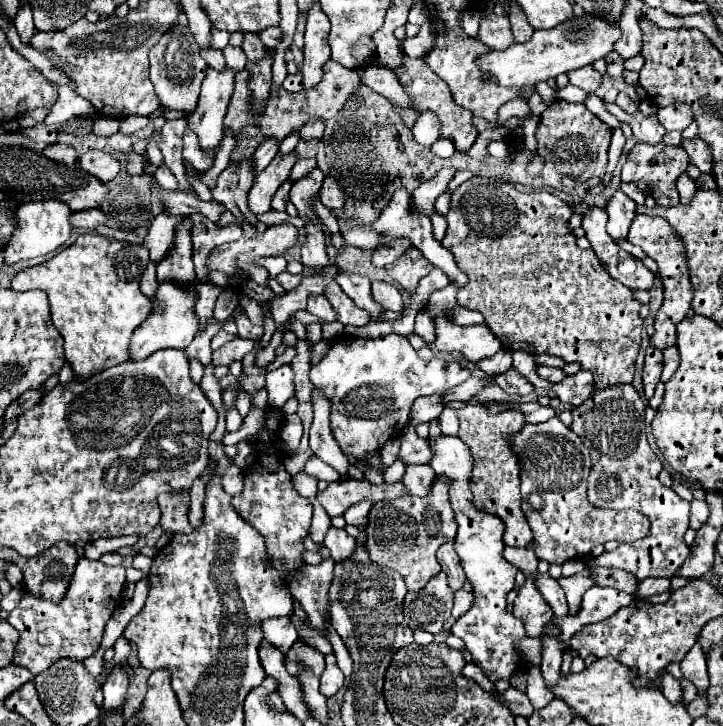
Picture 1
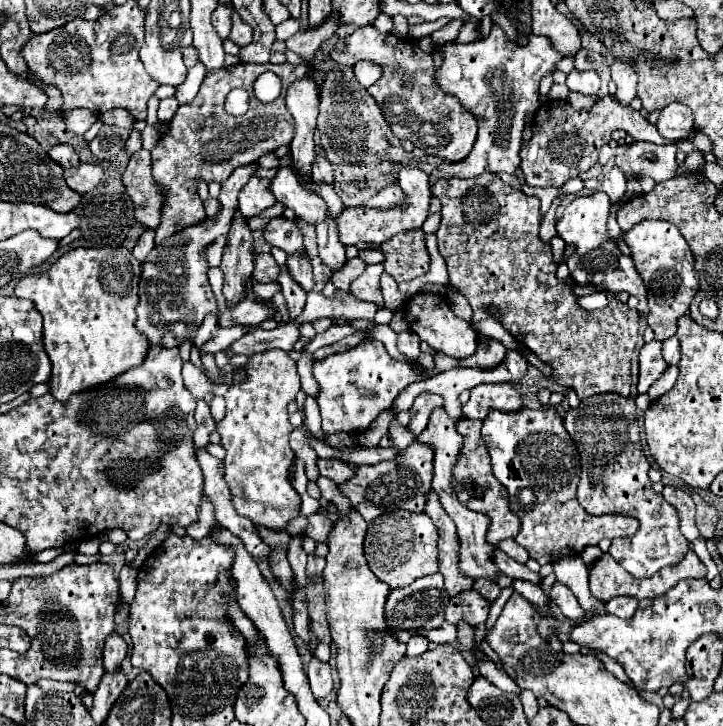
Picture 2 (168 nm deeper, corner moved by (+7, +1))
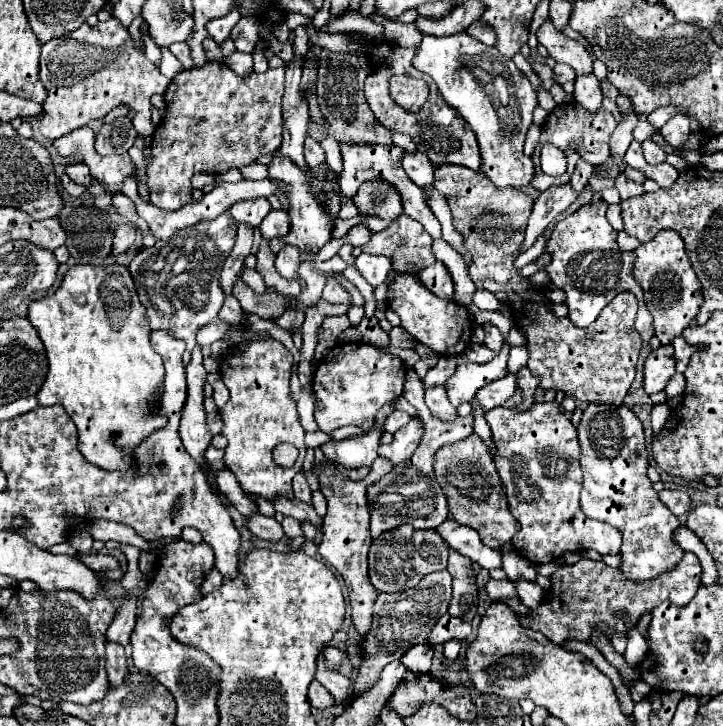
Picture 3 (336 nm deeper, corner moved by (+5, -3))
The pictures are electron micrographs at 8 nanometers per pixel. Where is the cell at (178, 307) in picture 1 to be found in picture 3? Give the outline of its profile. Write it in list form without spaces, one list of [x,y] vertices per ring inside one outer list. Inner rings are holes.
[[[225,210],[213,220],[199,222],[191,228],[175,232],[167,240],[159,240],[153,248],[143,248],[129,264],[139,300],[147,308],[151,330],[163,330],[187,342],[187,350],[195,346],[197,332],[219,316],[223,306],[223,290],[219,286],[219,264],[229,256],[237,236],[237,222]]]

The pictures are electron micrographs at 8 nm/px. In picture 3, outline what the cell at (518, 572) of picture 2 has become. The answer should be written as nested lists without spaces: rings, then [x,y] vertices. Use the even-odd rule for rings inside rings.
[[[445,520],[439,528],[437,528],[439,536],[457,552],[461,552],[463,556],[471,558],[473,562],[477,562],[481,568],[485,570],[493,570],[493,568],[503,568],[501,562],[501,552],[499,550],[491,550],[487,548],[479,534],[463,524],[457,524],[455,520]]]

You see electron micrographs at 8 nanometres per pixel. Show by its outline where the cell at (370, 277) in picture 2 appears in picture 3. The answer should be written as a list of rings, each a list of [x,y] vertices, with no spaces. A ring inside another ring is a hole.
[[[361,254],[355,262],[359,274],[371,284],[371,286],[379,286],[385,278],[387,272],[391,272],[391,260],[387,260],[385,256],[371,256],[371,254]]]

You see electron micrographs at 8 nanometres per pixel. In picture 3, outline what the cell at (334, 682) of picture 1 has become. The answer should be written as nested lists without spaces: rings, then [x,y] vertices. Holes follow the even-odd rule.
[[[317,680],[311,682],[307,696],[309,696],[309,702],[313,708],[329,708],[335,702],[331,692],[327,692],[327,688],[323,688],[323,684],[319,684]]]

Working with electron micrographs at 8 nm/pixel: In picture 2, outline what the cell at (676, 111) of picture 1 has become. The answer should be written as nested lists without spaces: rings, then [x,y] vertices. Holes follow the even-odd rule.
[[[673,102],[661,110],[657,130],[667,140],[681,140],[693,132],[693,114],[685,104]]]

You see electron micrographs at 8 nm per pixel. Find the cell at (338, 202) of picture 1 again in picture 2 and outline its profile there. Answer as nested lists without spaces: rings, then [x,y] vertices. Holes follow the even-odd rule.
[[[315,156],[313,160],[313,172],[311,172],[315,182],[333,182],[333,166],[325,156]]]

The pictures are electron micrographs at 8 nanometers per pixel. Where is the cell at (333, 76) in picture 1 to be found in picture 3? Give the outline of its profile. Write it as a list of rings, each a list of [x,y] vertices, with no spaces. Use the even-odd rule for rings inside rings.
[[[207,62],[201,68],[185,70],[175,76],[165,92],[167,116],[155,128],[151,154],[153,160],[147,164],[147,184],[151,192],[151,204],[161,210],[175,212],[193,202],[191,196],[191,178],[197,172],[205,174],[222,174],[231,168],[243,168],[257,162],[259,156],[267,152],[277,152],[281,148],[281,96],[285,88],[287,68],[269,68],[265,74],[251,72],[249,76],[235,74],[223,62]]]

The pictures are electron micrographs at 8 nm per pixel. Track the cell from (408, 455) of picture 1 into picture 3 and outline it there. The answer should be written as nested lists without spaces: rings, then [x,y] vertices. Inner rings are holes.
[[[373,432],[367,436],[353,436],[345,438],[341,442],[329,440],[325,446],[321,446],[327,460],[345,466],[345,468],[361,468],[371,466],[373,460],[379,456],[373,448]]]

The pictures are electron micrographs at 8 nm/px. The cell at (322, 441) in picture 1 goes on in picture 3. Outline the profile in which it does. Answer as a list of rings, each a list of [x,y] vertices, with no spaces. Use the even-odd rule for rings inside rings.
[[[289,244],[277,254],[277,260],[275,260],[275,268],[277,272],[287,278],[287,280],[299,280],[299,252],[297,248],[291,248]]]

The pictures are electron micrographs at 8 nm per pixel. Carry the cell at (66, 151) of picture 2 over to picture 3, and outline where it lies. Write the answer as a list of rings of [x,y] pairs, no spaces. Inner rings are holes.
[[[67,164],[65,174],[77,184],[83,184],[83,186],[91,184],[91,174],[89,174],[89,168],[85,164]]]

